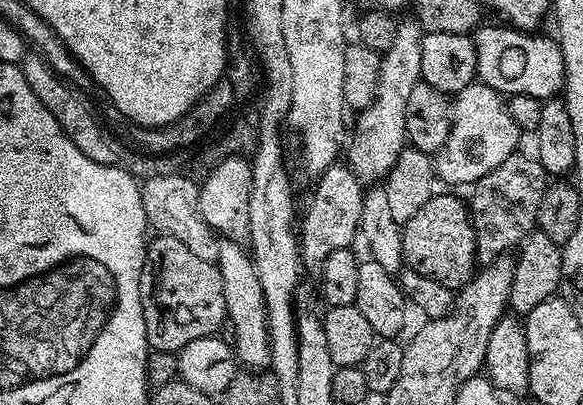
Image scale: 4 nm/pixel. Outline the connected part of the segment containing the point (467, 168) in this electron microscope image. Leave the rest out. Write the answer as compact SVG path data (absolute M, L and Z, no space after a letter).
M477 81L469 83L453 100L450 136L436 156L437 178L454 187L477 183L480 177L492 173L500 161L519 150L518 135L520 128L510 115L507 100L488 85Z

